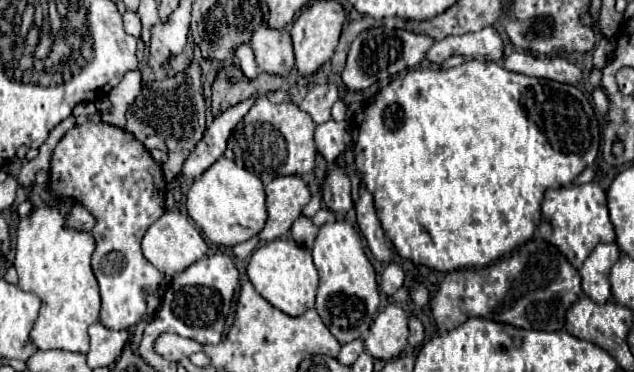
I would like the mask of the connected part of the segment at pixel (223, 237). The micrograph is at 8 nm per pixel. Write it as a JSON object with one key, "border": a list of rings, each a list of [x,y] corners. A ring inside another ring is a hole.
{"border":[[[221,156],[213,166],[209,166],[201,178],[197,178],[187,190],[187,210],[195,224],[205,232],[205,236],[221,246],[235,246],[261,232],[265,226],[265,192],[261,180],[239,168],[233,160]]]}

